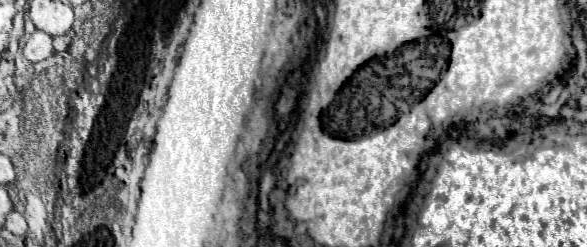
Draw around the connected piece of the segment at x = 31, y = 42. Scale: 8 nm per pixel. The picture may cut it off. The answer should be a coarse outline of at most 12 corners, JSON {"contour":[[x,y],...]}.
{"contour":[[35,30],[23,54],[29,62],[41,62],[53,54],[51,36]]}

